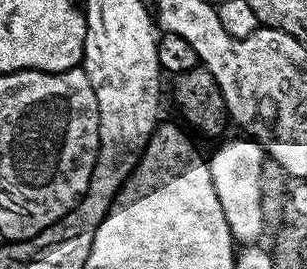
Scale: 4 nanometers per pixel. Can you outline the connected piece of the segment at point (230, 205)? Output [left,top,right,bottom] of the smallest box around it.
[208,139,267,246]

